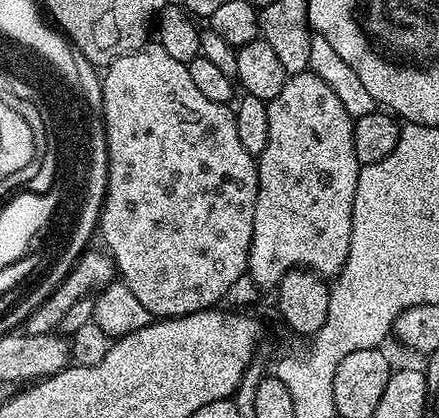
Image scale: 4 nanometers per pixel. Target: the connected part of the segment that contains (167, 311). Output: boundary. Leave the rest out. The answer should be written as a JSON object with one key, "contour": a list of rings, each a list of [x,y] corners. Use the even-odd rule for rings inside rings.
{"contour":[[[148,43],[134,53],[126,53],[106,66],[101,77],[103,87],[103,123],[107,134],[107,192],[103,199],[103,208],[99,214],[98,232],[103,232],[106,252],[115,263],[118,276],[126,284],[134,297],[152,315],[152,318],[184,317],[202,309],[210,309],[220,304],[219,300],[235,289],[237,279],[247,273],[249,251],[253,239],[253,215],[257,207],[259,190],[259,166],[256,158],[241,147],[237,139],[237,119],[230,104],[213,103],[201,95],[200,89],[193,84],[187,70],[186,61],[173,59],[157,43]]]}

